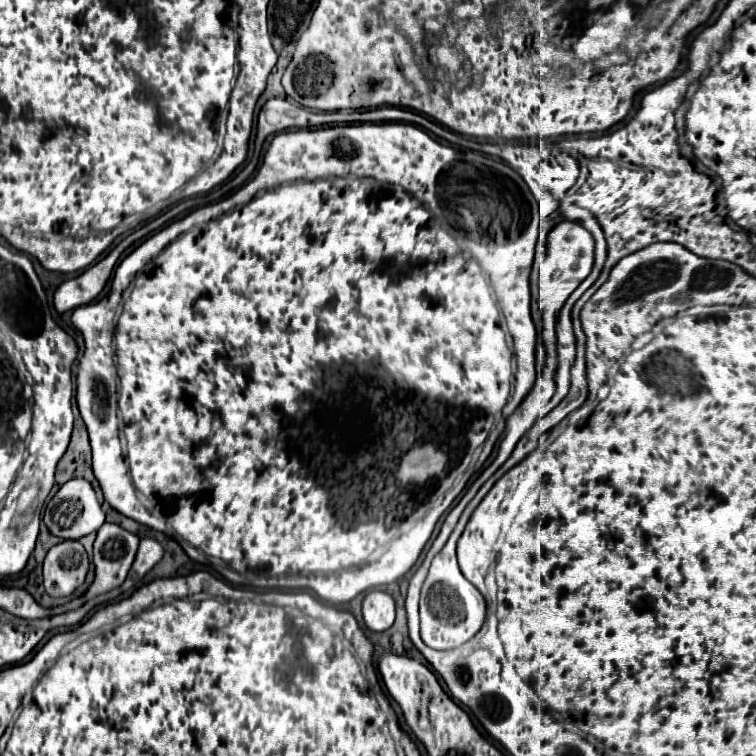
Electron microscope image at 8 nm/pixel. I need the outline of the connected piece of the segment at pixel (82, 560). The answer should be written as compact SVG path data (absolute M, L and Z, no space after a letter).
M78 541L54 545L44 559L44 587L52 597L66 597L80 587L88 573L88 555Z

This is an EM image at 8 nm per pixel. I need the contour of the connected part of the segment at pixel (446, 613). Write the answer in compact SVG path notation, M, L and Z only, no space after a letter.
M466 515L460 517L448 543L434 557L428 577L424 581L424 587L422 587L420 633L422 633L422 641L432 649L454 649L454 647L464 645L468 639L472 639L480 631L484 617L486 617L486 601L482 593L474 585L468 583L468 579L462 575L456 563L456 541L464 531L466 521L468 521Z

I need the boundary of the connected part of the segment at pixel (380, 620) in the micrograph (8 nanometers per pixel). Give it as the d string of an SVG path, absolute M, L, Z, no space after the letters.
M370 591L364 597L362 613L370 631L386 631L394 623L394 599L384 591Z

